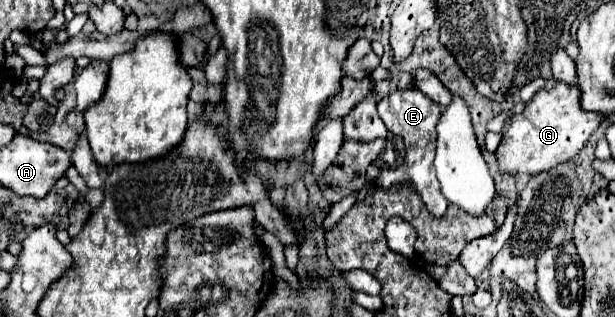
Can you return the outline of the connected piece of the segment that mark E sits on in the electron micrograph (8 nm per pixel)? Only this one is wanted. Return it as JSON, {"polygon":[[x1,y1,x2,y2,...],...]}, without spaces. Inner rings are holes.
{"polygon":[[403,89,403,91,393,91,389,97,385,97,377,105,377,109,379,109,379,117,387,125,389,133,393,133,395,137,401,137,405,141,405,163,397,169,380,168,376,184,385,190,392,184,411,181,415,185,417,193,421,195,421,199,425,201,427,209,435,217,445,215,449,201,445,201,445,197,441,193,441,187,439,187,437,175,435,175,435,167,433,167,435,139,437,139,435,127,437,127,437,117,441,115,441,107,435,101,429,101,429,97,425,97,423,93,417,93,417,89]]}

